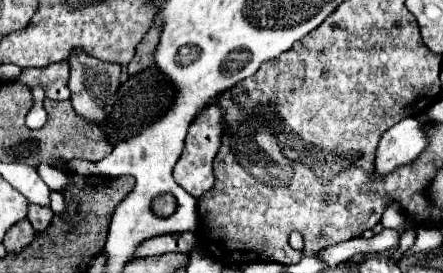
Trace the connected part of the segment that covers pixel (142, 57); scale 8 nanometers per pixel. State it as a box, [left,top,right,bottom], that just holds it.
[129,25,161,75]

